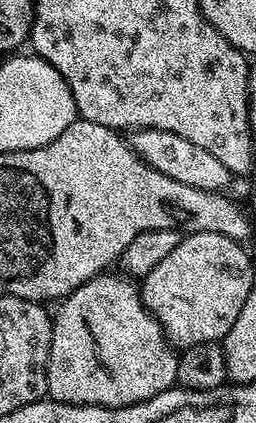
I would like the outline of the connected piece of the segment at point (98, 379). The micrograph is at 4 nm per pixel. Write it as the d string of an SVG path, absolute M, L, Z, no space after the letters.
M102 273L67 298L52 316L53 336L47 365L48 398L80 407L130 407L169 390L177 383L178 352L167 342L159 321L143 305L138 284L124 274Z

